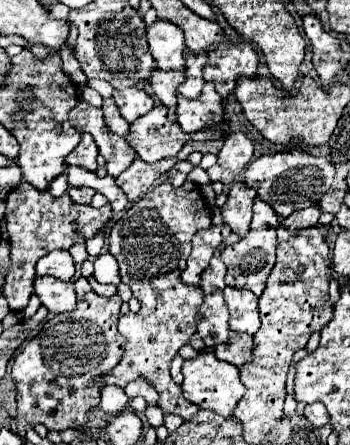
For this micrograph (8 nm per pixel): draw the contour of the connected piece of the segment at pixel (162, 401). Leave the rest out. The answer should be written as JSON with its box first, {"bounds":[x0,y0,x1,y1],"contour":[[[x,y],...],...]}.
{"bounds":[98,180,212,418],"contour":[[[166,180],[158,186],[154,186],[142,200],[138,200],[136,204],[132,204],[112,226],[110,236],[108,236],[108,248],[110,254],[118,260],[118,272],[124,284],[130,286],[130,290],[134,292],[134,296],[140,302],[140,310],[134,312],[126,312],[124,316],[120,316],[118,320],[118,332],[126,338],[126,352],[122,356],[122,360],[118,362],[118,366],[102,376],[98,382],[100,384],[116,384],[120,388],[124,388],[128,382],[136,380],[136,378],[146,378],[158,392],[158,406],[164,414],[178,414],[180,418],[192,418],[198,412],[198,406],[188,402],[182,396],[182,390],[176,382],[172,382],[170,378],[170,362],[172,358],[178,354],[178,350],[186,344],[190,344],[190,338],[196,334],[196,314],[198,308],[204,300],[202,290],[196,286],[188,286],[180,280],[182,270],[186,268],[186,256],[190,254],[190,242],[192,236],[200,230],[200,228],[208,228],[212,224],[210,218],[210,208],[206,206],[200,186],[194,182],[184,182],[180,188],[172,188],[172,184]]]}

